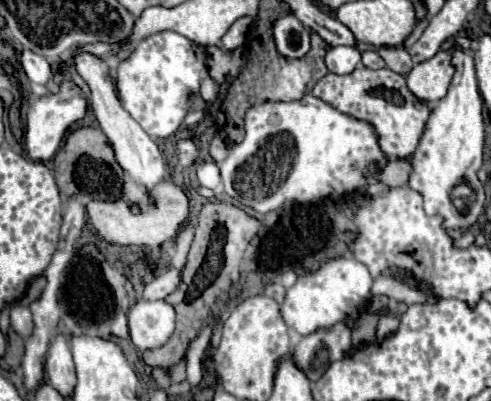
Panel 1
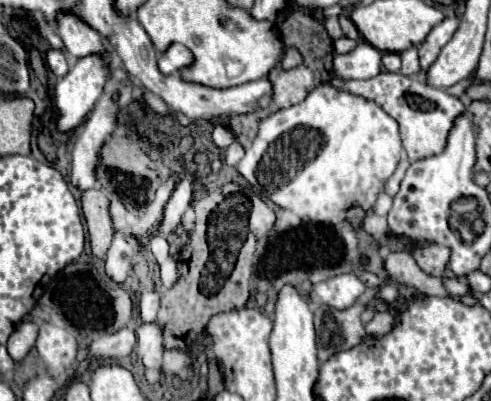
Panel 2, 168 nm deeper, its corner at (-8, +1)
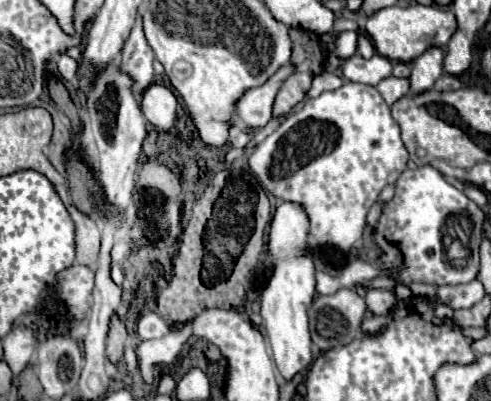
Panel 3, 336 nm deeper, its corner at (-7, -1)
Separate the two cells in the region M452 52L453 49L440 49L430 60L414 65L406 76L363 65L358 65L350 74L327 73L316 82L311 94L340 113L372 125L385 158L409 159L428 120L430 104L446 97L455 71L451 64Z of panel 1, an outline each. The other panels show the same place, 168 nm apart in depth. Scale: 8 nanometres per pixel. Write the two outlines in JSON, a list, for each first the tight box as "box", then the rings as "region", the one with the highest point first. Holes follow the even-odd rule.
[{"box":[405,49,455,104],"region":[[[440,49],[430,60],[414,65],[409,74],[405,76],[407,88],[413,97],[416,97],[416,101],[433,104],[446,97],[455,71],[451,64],[452,52],[453,49],[446,51]]]},{"box":[311,65,430,159],"region":[[[358,65],[350,74],[327,73],[316,82],[313,89],[311,89],[311,94],[336,108],[340,113],[372,125],[380,151],[384,153],[387,159],[409,159],[417,148],[420,135],[429,117],[430,104],[416,101],[416,97],[413,97],[413,94],[407,88],[405,76],[396,74],[396,72],[386,68],[371,69]]]}]

